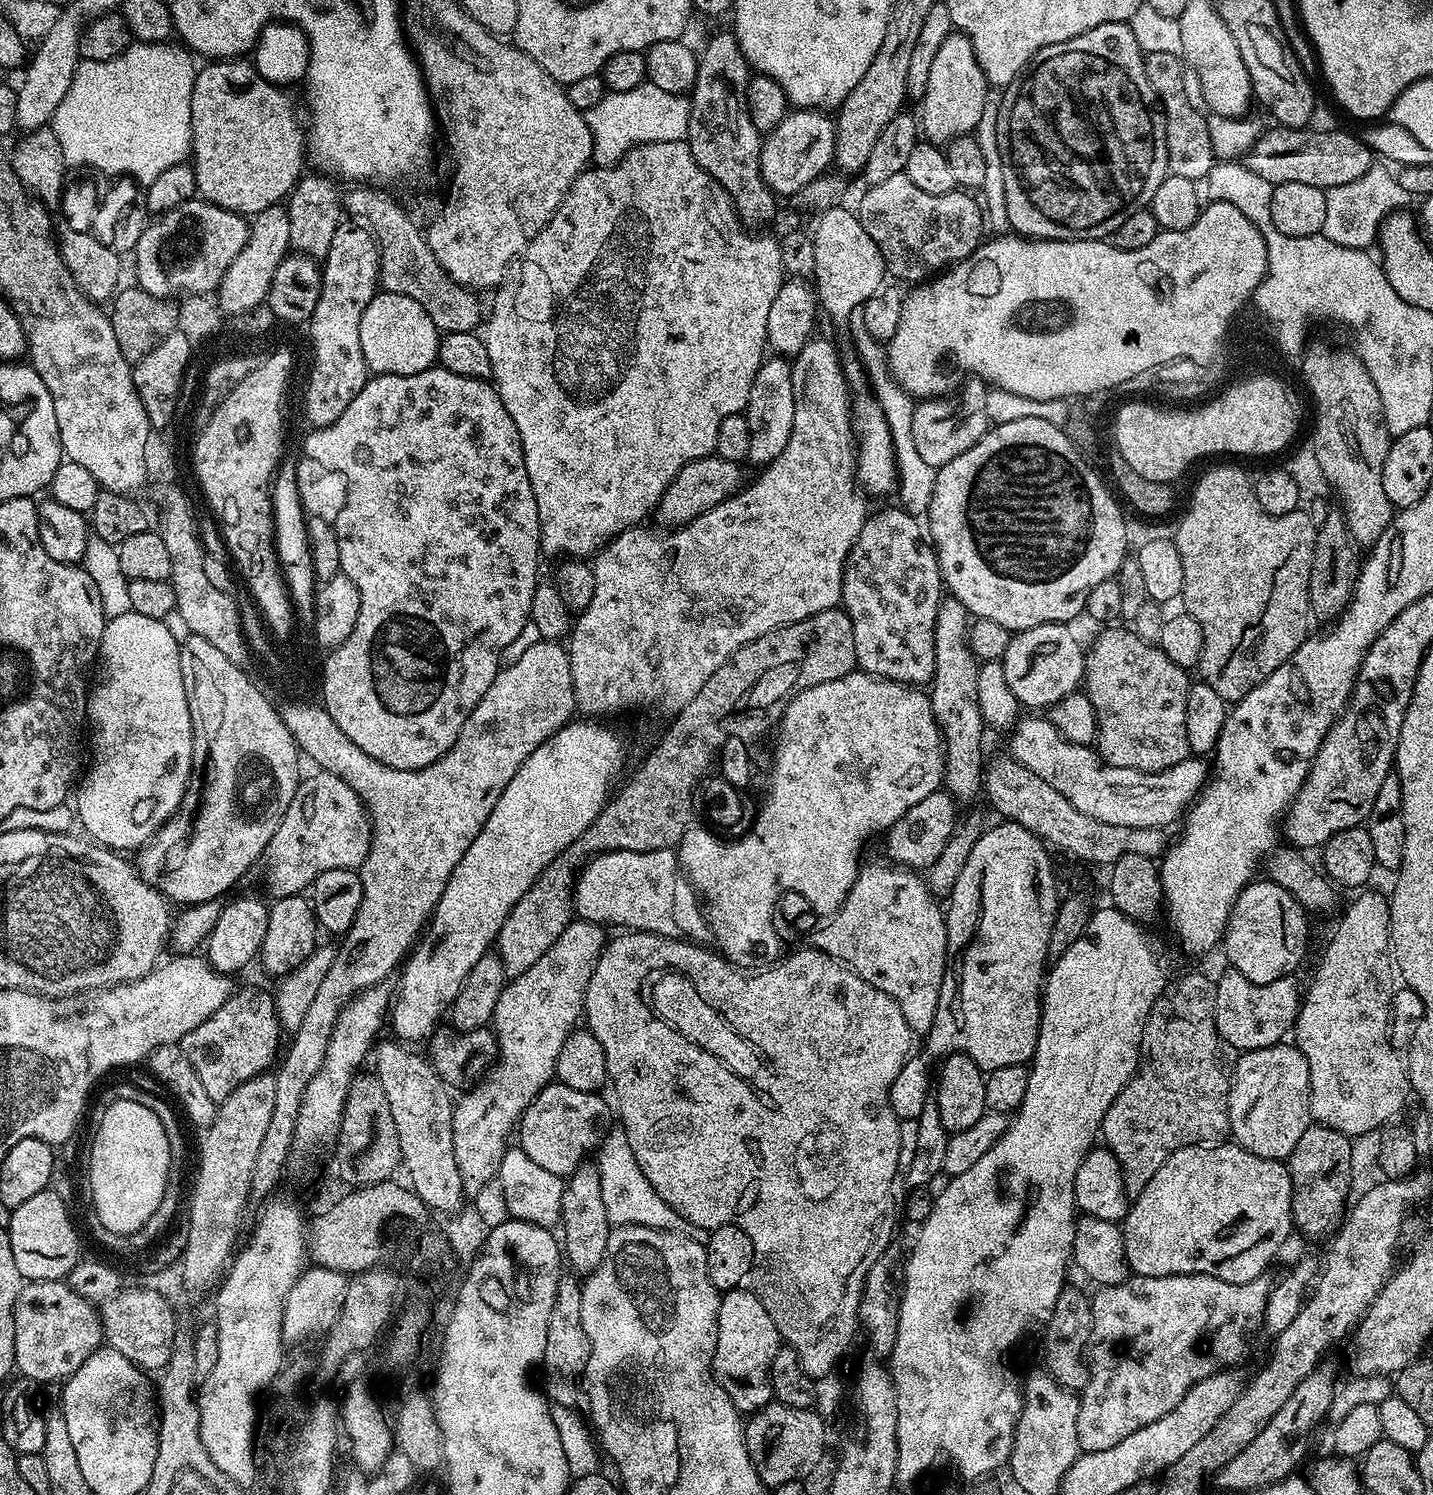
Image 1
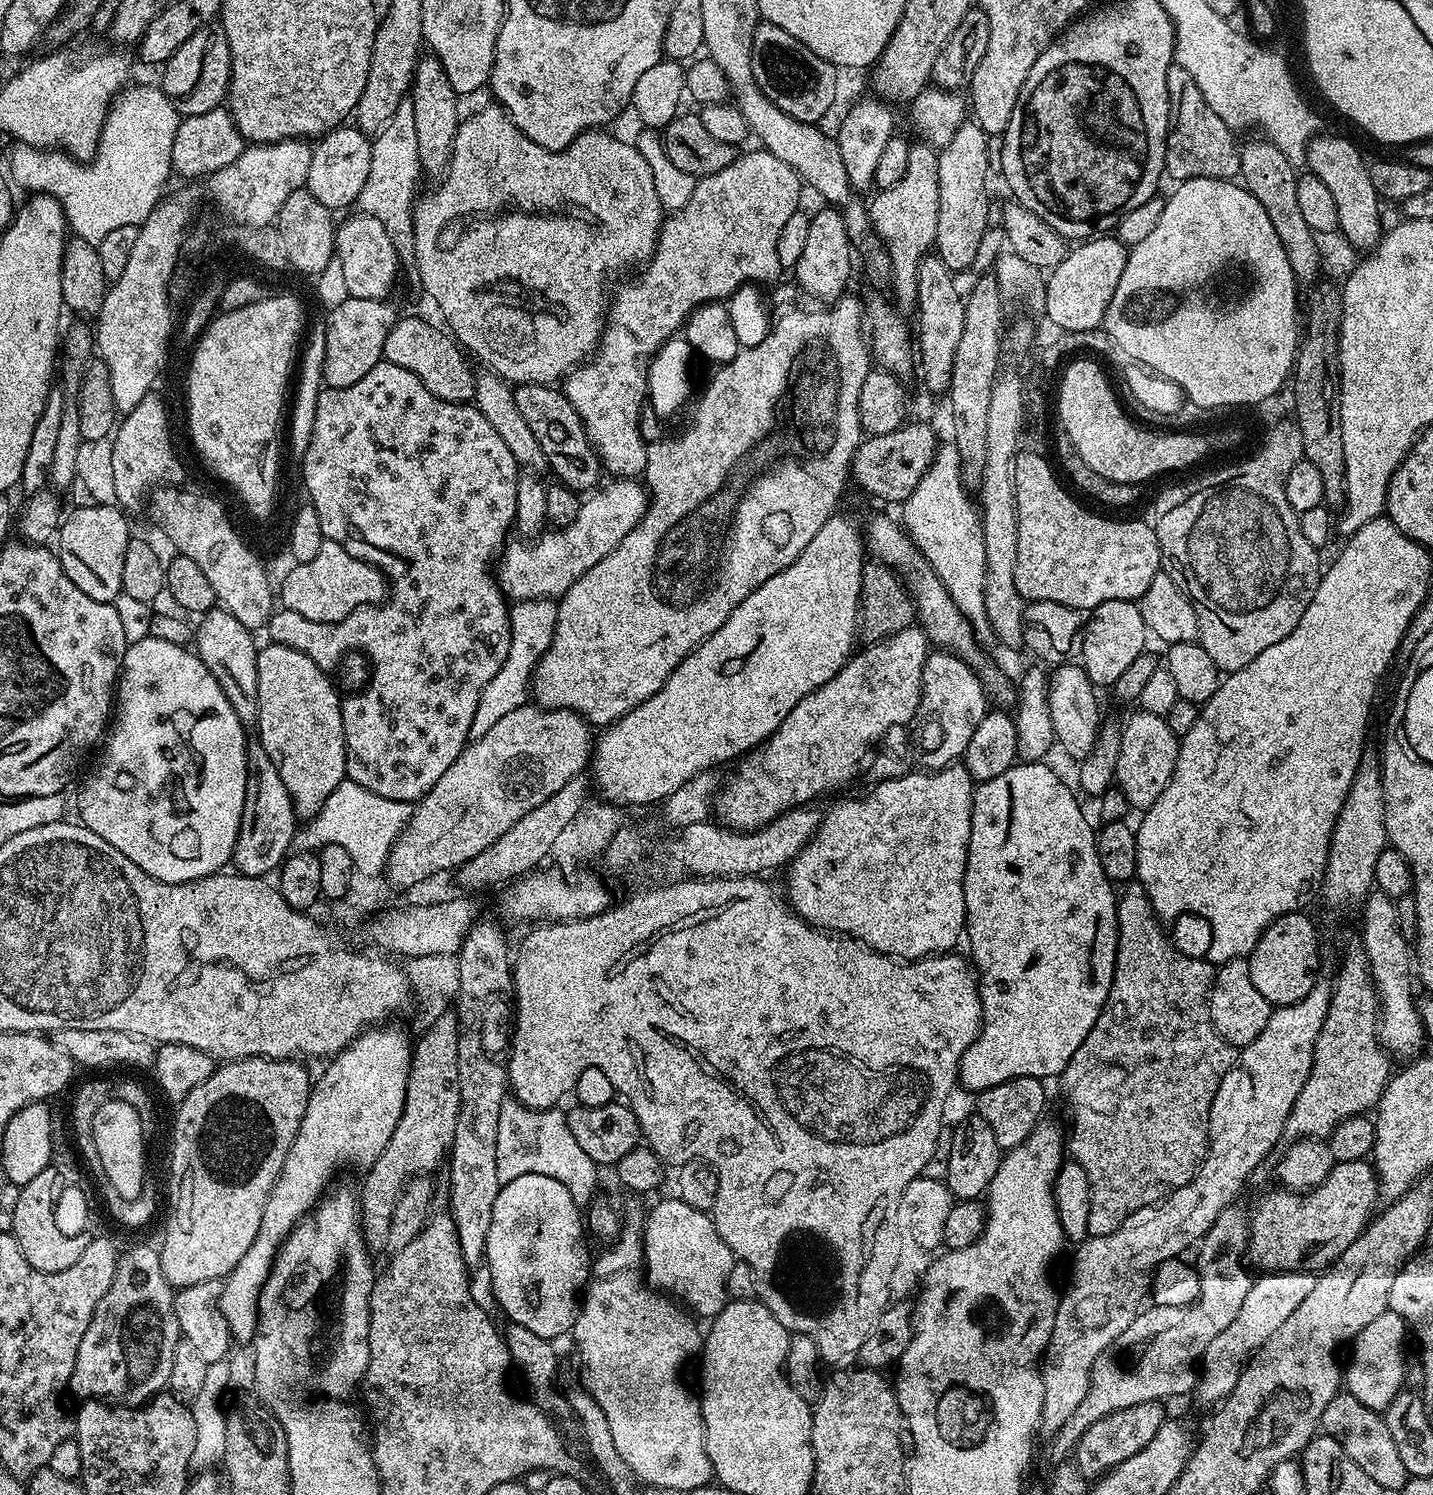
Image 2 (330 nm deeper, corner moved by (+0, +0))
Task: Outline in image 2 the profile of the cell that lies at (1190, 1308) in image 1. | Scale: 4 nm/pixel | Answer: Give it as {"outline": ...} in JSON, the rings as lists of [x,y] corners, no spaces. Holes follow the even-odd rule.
{"outline":[[[1159,1403],[1138,1404],[1123,1408],[1094,1422],[1081,1436],[1076,1444],[1074,1462],[1080,1468],[1085,1478],[1096,1478],[1108,1471],[1109,1468],[1126,1462],[1126,1458],[1134,1458],[1147,1444],[1158,1434],[1158,1430],[1164,1424],[1166,1413]]]}

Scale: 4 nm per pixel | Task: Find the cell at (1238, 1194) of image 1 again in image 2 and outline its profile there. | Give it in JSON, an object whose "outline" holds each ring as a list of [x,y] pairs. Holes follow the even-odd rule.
{"outline":[[[1368,1160],[1333,1163],[1330,1174],[1326,1174],[1324,1183],[1317,1188],[1309,1188],[1301,1195],[1299,1191],[1277,1187],[1277,1192],[1268,1192],[1256,1204],[1256,1213],[1250,1216],[1250,1243],[1247,1255],[1252,1255],[1251,1263],[1257,1264],[1260,1270],[1269,1272],[1310,1272],[1319,1273],[1332,1264],[1354,1238],[1364,1233],[1373,1219],[1372,1207],[1378,1201],[1378,1185],[1375,1167]]]}

